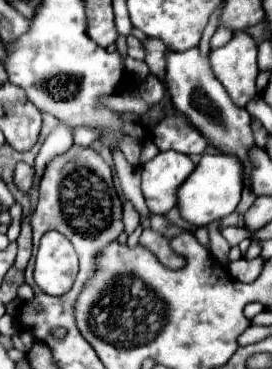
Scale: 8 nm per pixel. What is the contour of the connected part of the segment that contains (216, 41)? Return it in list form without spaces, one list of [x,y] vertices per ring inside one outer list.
[[[223,26],[223,30],[217,30],[215,34],[213,34],[213,38],[211,38],[211,50],[215,50],[215,48],[221,48],[223,44],[227,44],[229,40],[231,40],[231,32],[229,30],[225,30],[225,26]]]

